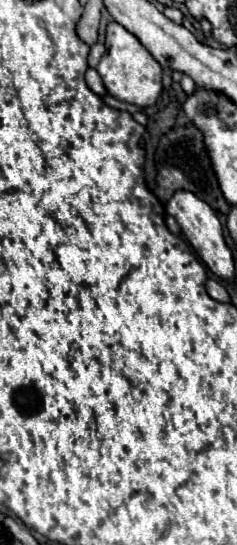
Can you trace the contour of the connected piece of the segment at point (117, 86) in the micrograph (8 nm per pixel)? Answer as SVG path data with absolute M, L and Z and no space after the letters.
M116 21L108 23L106 27L106 55L98 63L98 73L102 77L102 83L106 91L126 103L134 103L138 107L148 107L154 105L160 91L162 91L162 67L160 63L148 53L148 49L122 25Z

